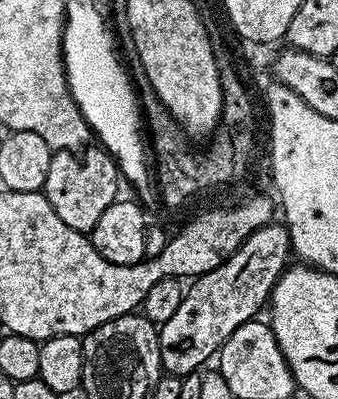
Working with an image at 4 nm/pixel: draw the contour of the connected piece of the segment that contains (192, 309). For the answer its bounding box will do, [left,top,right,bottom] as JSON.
[159,221,290,377]

